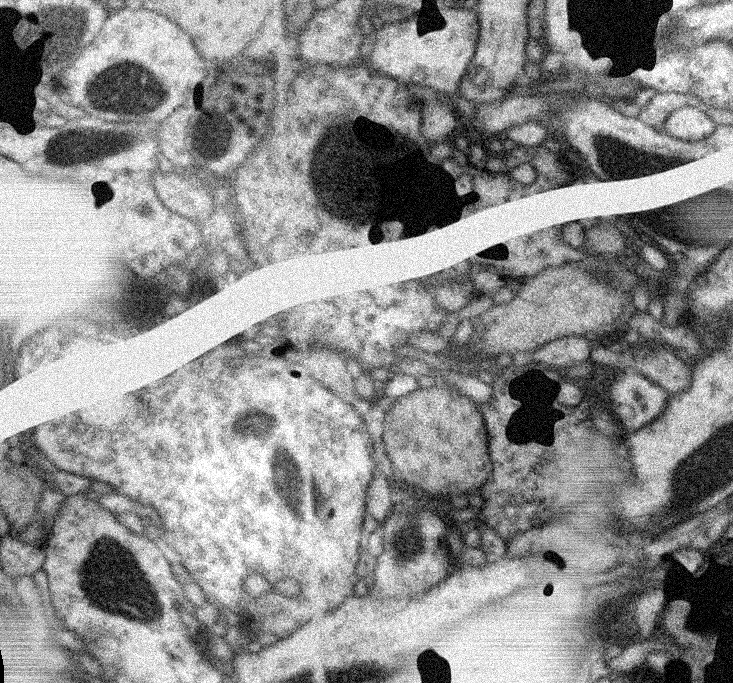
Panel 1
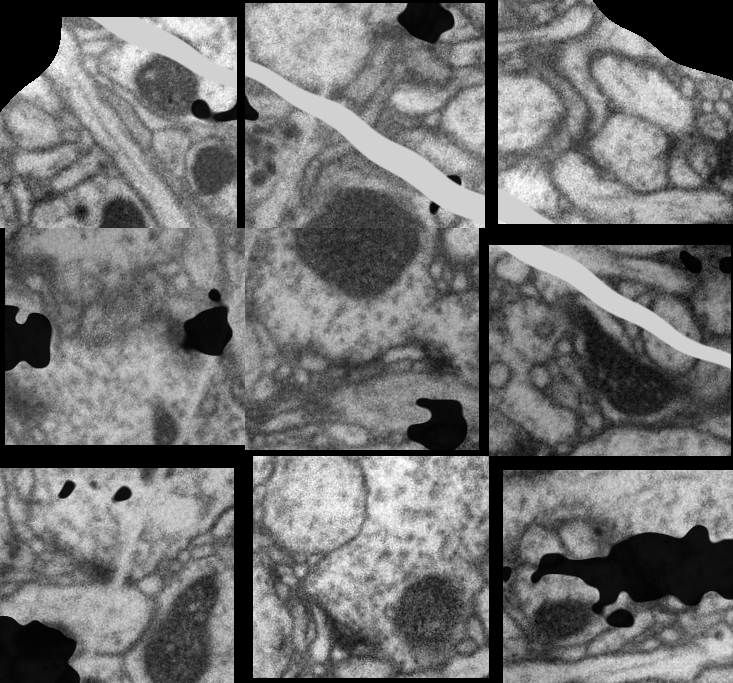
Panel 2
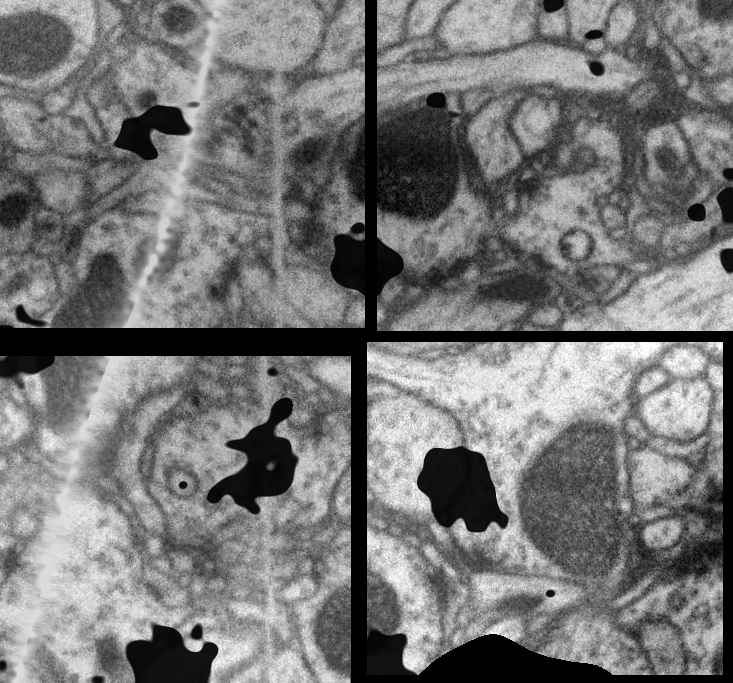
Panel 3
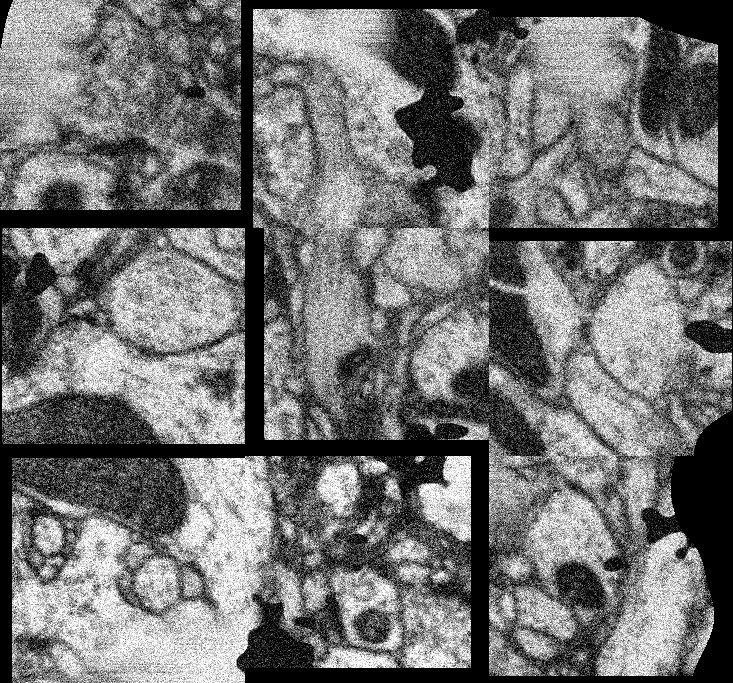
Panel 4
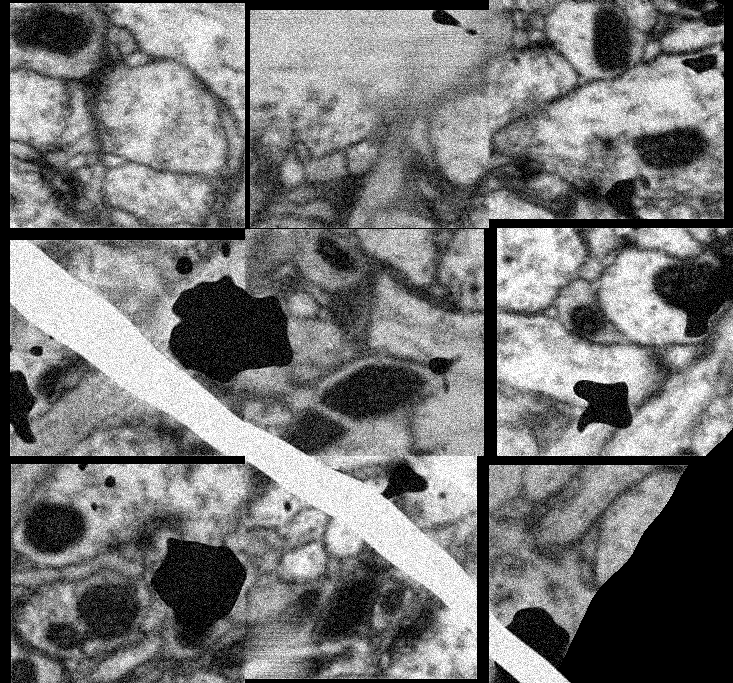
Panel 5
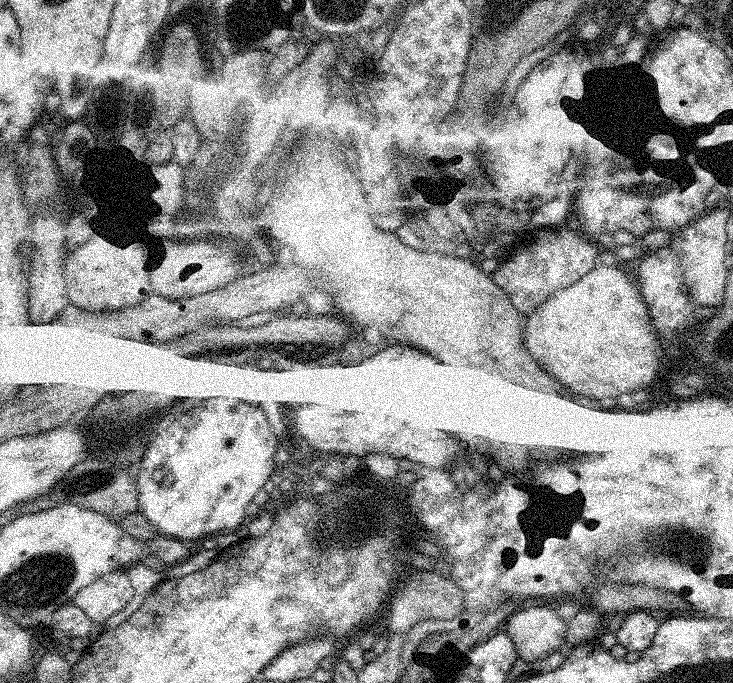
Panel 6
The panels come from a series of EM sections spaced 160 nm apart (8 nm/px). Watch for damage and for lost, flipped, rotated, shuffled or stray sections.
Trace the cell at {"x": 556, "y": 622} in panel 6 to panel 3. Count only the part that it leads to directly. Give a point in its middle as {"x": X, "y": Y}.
{"x": 682, "y": 411}

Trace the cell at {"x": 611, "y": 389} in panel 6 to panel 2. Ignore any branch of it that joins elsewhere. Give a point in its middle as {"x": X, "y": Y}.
{"x": 316, "y": 501}

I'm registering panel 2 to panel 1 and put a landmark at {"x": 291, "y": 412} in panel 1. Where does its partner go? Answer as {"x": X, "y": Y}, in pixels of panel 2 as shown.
{"x": 185, "y": 395}

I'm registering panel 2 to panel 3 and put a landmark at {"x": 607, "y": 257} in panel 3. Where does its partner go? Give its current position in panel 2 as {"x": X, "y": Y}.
{"x": 534, "y": 422}

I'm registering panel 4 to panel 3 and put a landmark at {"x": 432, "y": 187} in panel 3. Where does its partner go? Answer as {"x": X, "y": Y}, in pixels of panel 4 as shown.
{"x": 465, "y": 385}

